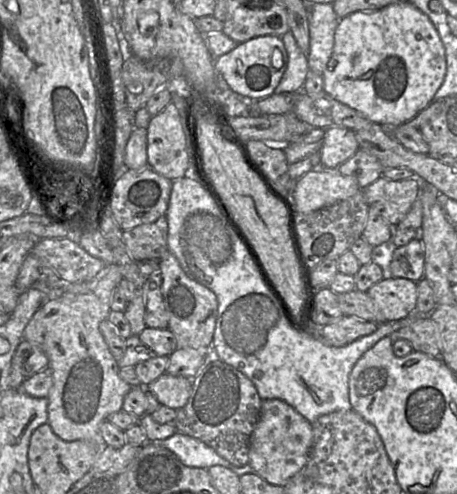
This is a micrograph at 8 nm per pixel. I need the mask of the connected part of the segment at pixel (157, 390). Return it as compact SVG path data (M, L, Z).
M164 373L154 382L142 387L148 394L152 394L162 406L178 410L186 405L192 384L191 379Z

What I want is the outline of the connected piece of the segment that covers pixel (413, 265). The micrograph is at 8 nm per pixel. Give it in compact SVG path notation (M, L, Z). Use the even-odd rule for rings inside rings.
M419 238L404 246L397 247L393 253L389 274L418 282L424 278L425 248Z

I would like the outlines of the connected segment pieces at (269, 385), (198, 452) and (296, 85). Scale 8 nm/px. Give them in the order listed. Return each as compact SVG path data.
M198 177L173 180L164 216L168 227L167 250L174 255L190 279L210 289L217 297L217 320L212 347L219 359L252 381L262 400L280 399L292 406L311 424L323 415L352 410L348 382L357 360L380 339L414 320L405 317L384 322L378 324L372 334L360 337L346 346L329 346L317 336L320 327L313 323L312 318L299 322L290 313L284 299L264 272L247 237L232 220L214 188Z
M177 432L170 438L163 440L162 442L150 442L150 443L161 443L163 447L173 452L184 465L189 467L209 469L212 466L223 466L236 473L239 477L245 474L254 473L254 470L252 469L251 466L249 465L245 465L242 467L233 466L226 459L219 456L214 449L212 449L202 441L190 437L188 435L181 434L179 432Z
M291 32L281 36L288 55L286 69L275 89L277 94L298 93L302 91L309 72L307 55L297 45Z

